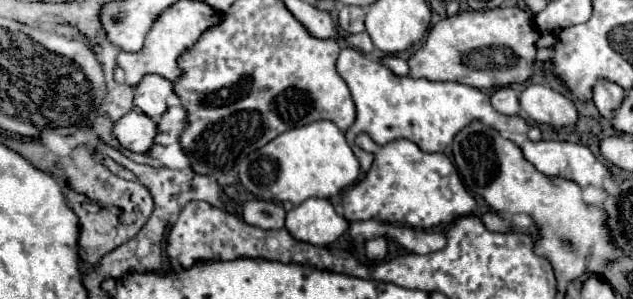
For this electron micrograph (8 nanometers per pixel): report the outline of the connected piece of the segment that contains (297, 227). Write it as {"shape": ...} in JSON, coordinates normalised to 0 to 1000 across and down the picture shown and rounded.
{"shape":[[[485,666],[463,692],[450,732],[460,793],[488,819],[523,819],[548,759],[551,739],[532,719],[517,666]]]}

